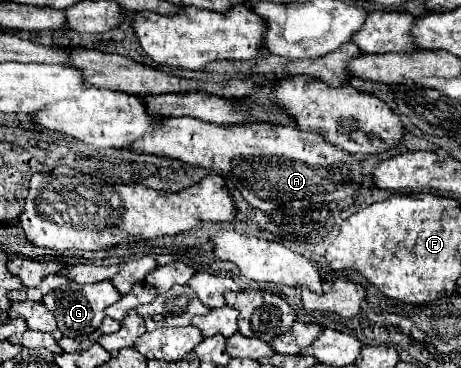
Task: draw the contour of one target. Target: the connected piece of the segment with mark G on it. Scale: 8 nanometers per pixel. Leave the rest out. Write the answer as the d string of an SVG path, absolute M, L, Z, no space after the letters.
M104 280L104 282L96 282L96 284L76 284L76 282L70 282L66 286L60 286L60 290L54 290L52 294L46 294L42 298L42 304L54 314L56 322L58 322L58 328L64 336L70 336L70 338L78 338L78 336L86 336L90 332L94 332L102 320L104 320L104 308L114 304L116 300L120 298L118 290L112 286L110 280Z

